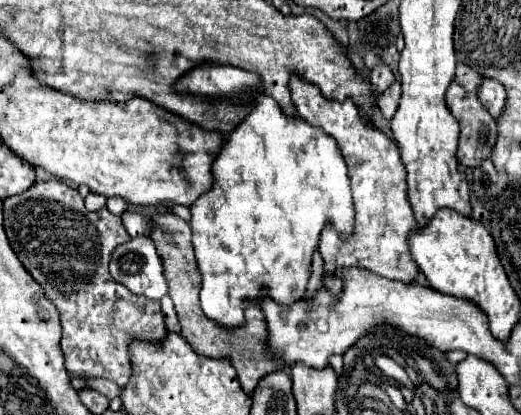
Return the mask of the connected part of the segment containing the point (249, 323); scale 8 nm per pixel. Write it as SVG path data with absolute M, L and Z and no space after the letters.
M157 215L153 217L155 223L155 231L149 235L155 245L157 251L165 263L165 277L169 283L169 297L175 303L175 311L179 317L179 323L183 327L183 337L191 343L191 347L203 355L203 357L211 357L211 359L231 359L233 367L237 369L241 387L247 395L251 395L257 387L257 383L273 373L283 369L283 359L279 359L279 355L271 353L269 349L269 337L267 337L267 321L263 317L263 311L259 305L247 305L245 309L245 325L241 329L235 331L225 331L221 327L217 327L213 321L209 321L199 305L199 289L201 289L201 273L199 273L199 265L195 259L195 251L193 251L193 243L191 243L191 227L189 223L185 223L181 217L177 215Z

